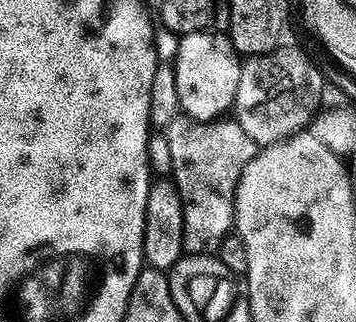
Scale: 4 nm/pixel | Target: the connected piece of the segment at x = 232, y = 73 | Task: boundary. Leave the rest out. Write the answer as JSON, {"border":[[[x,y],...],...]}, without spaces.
{"border":[[[200,31],[180,36],[173,72],[175,85],[179,88],[179,105],[182,112],[195,121],[222,118],[235,101],[235,89],[239,89],[242,62],[242,56],[233,48],[228,34]]]}

